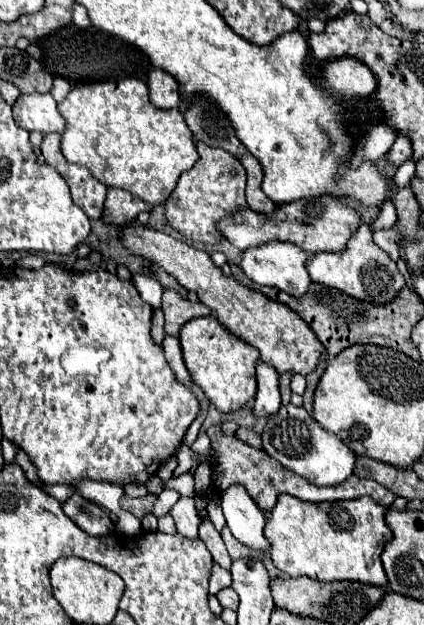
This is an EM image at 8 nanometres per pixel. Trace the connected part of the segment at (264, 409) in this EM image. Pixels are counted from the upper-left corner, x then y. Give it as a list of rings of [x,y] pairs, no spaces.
[[[257,361],[257,395],[253,413],[257,417],[269,417],[281,407],[281,395],[279,395],[279,373],[275,367],[271,367],[265,361]]]

